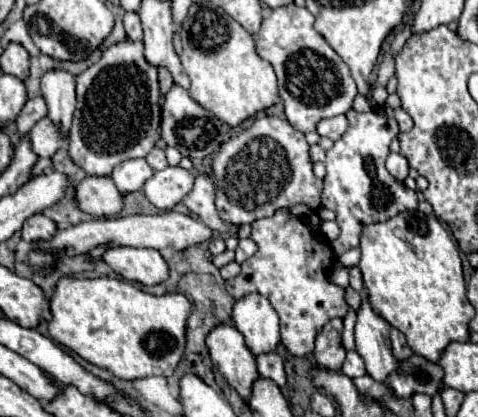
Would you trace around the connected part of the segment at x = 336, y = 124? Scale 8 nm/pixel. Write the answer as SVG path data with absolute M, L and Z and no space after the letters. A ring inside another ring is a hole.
M345 116L327 118L327 120L321 120L317 124L317 134L319 136L327 136L331 140L339 140L345 130L347 130L347 118Z

